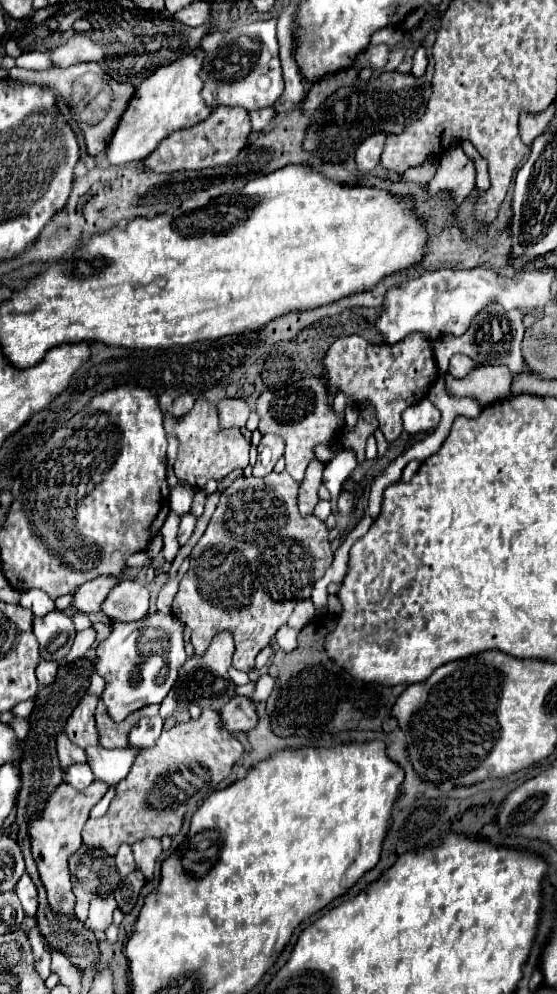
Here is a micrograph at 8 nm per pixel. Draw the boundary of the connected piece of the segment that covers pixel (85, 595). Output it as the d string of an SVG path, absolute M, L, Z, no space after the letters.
M125 572L121 576L99 576L87 584L83 584L73 596L75 596L75 604L73 610L81 610L85 614L91 612L99 612L103 600L107 598L107 594L111 592L113 584L121 582L123 576L127 576Z

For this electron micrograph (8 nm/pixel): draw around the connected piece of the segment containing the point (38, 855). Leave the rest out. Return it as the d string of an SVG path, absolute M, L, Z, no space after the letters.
M93 780L93 784L87 786L83 792L71 788L69 784L63 782L51 794L49 802L45 804L45 810L29 822L33 856L35 856L35 862L37 862L41 880L45 884L47 898L49 898L49 904L51 904L53 912L73 916L75 896L71 892L67 860L81 846L81 830L83 830L83 824L89 818L89 810L107 794L107 790L109 790L109 786L105 782L101 782L101 780Z

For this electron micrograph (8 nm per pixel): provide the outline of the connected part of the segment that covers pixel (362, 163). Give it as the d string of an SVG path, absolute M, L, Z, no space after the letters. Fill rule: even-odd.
M373 134L357 148L355 164L357 164L359 174L369 174L379 164L383 144L385 144L385 134Z

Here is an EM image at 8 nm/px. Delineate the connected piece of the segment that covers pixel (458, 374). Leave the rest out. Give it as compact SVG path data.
M455 354L453 358L451 358L451 362L449 362L449 374L451 376L455 376L455 378L463 378L463 376L467 376L471 370L475 368L475 362L471 360L471 358L467 358L467 356L463 356L463 354Z

